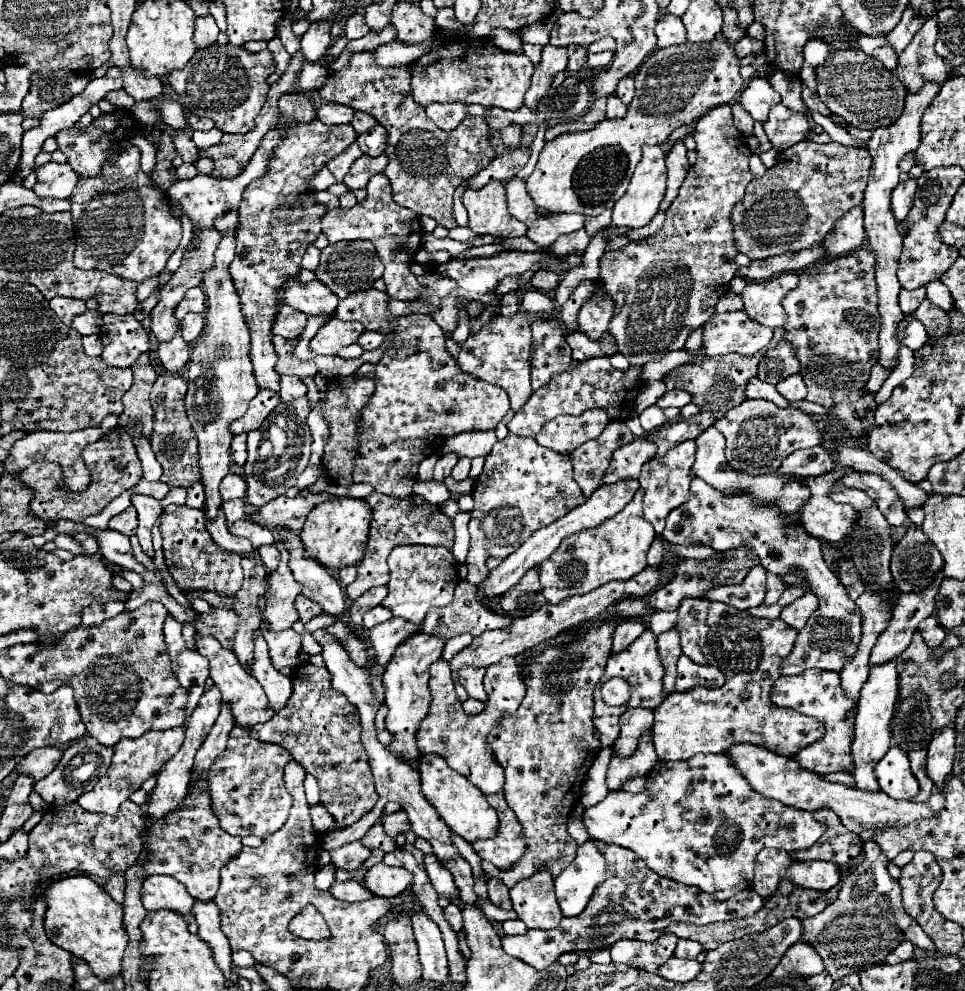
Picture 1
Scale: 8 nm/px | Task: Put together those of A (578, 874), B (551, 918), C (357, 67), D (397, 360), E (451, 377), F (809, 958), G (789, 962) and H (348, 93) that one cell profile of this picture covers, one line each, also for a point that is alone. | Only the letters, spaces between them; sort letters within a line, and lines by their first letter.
A
B
C H
D E
F G

